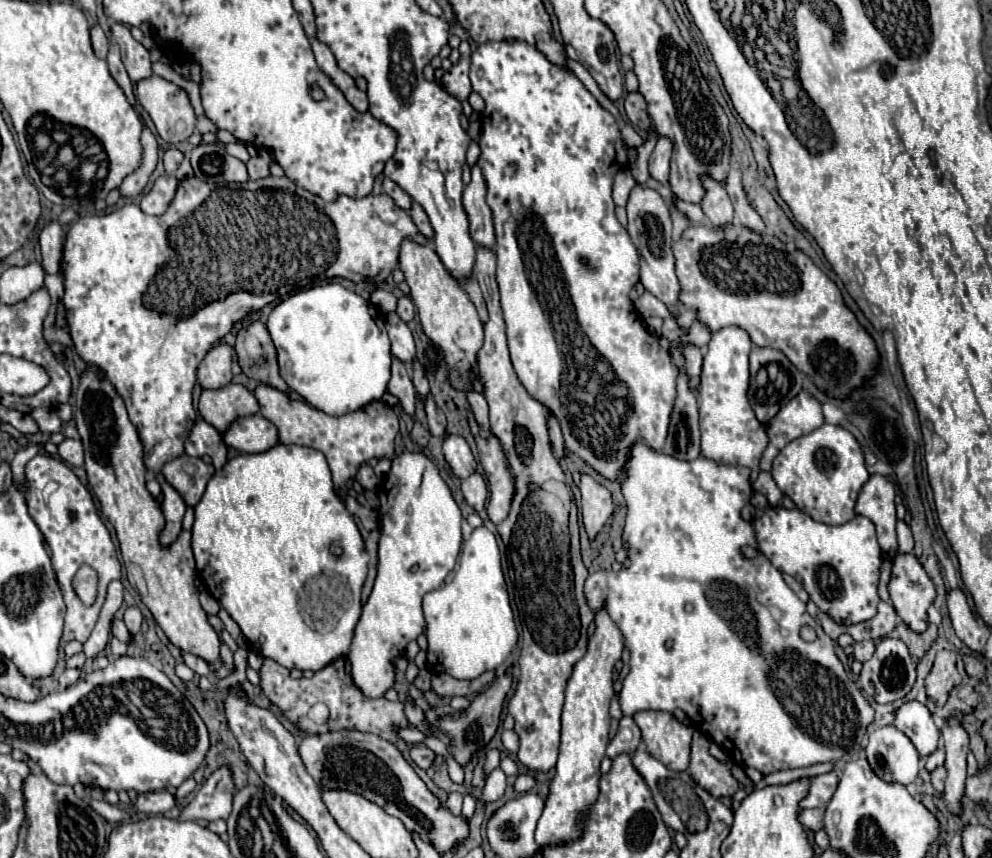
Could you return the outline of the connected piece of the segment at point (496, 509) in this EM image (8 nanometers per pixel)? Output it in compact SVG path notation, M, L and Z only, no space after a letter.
M469 415L469 423L471 423L471 431L477 439L481 465L483 465L487 481L489 481L487 513L489 513L489 519L497 525L509 513L509 505L511 505L513 491L515 491L513 489L513 477L507 471L507 461L505 461L505 455L501 451L501 445L497 441L497 437L491 437L489 441L483 441L479 437L479 427L477 427L473 415Z

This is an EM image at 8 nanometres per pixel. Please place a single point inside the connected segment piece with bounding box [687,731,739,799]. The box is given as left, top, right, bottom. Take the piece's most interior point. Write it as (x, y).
(706, 771)

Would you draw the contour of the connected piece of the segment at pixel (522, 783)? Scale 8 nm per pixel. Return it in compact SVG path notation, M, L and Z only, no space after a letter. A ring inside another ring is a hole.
M521 773L521 775L517 775L515 789L517 789L519 793L529 791L529 789L533 789L533 787L535 787L535 777L533 777L531 773Z

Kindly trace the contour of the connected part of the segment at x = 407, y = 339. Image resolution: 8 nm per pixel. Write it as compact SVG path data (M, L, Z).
M387 313L387 333L391 339L391 355L399 357L399 361L411 365L415 359L415 343L413 335L405 321L397 313Z

